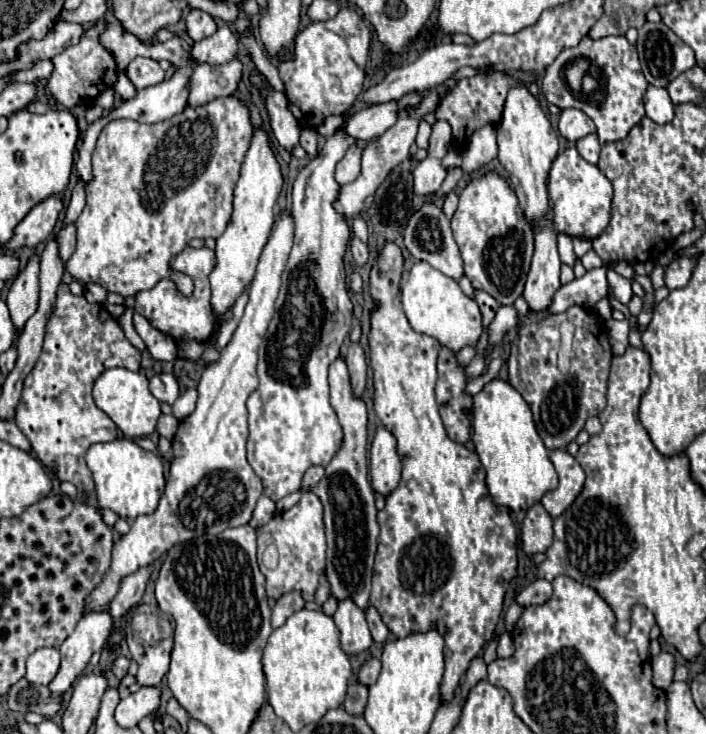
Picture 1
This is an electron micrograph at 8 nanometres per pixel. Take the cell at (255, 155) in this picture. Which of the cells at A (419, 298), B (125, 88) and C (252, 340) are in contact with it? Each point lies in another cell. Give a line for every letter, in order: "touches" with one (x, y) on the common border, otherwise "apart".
A: apart
B: apart
C: touches (262, 250)

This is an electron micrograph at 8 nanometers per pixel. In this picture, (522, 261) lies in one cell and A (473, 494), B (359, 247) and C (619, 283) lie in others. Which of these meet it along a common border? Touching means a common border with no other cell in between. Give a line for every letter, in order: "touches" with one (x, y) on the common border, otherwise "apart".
A: apart
B: apart
C: apart

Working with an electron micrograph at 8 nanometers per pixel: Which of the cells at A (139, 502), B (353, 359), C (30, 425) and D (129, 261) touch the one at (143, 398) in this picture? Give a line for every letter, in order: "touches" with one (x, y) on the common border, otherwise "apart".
A: touches (128, 437)
B: apart
C: touches (95, 401)
D: apart

